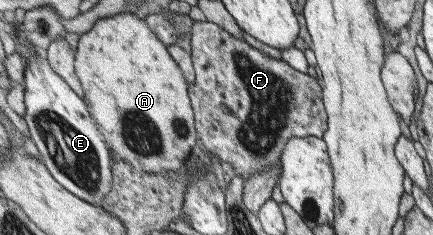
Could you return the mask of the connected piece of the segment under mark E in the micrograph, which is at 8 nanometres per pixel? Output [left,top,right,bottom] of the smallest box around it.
[16,33,114,206]

